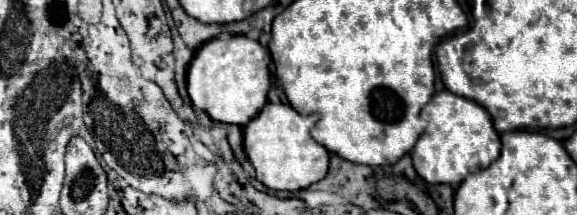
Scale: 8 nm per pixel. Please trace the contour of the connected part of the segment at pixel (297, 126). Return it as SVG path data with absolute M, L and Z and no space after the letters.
M268 103L244 127L244 151L256 169L256 179L274 191L300 191L326 177L328 151L310 137L316 115L300 115L290 105Z

